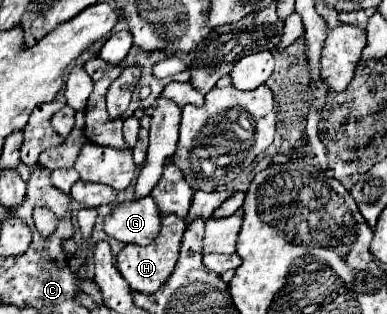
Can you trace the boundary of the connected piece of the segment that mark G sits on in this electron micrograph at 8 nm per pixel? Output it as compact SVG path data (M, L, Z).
M146 196L112 208L104 218L104 232L124 244L148 246L158 236L160 220L156 202Z

